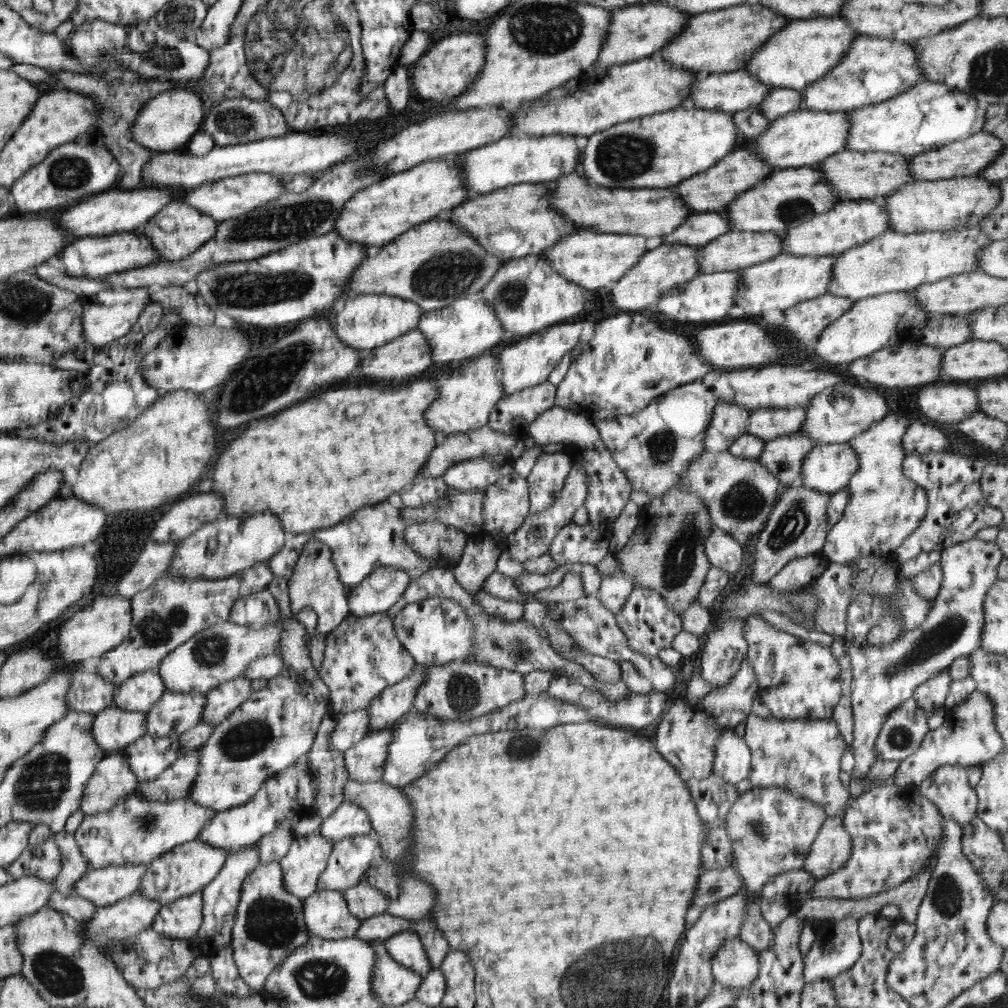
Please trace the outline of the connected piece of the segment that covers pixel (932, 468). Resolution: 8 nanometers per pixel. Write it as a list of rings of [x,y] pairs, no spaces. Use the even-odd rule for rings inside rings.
[[[946,451],[905,455],[902,474],[926,491],[928,504],[919,527],[893,552],[900,564],[921,552],[941,552],[971,539],[982,528],[996,525],[1003,527],[1002,511],[987,504],[981,489],[980,480],[985,466],[984,460],[946,454]]]

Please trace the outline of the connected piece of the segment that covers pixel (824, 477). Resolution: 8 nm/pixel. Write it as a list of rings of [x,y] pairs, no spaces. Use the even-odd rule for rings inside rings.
[[[848,443],[815,445],[802,462],[799,482],[832,495],[850,483],[858,462],[859,456]]]

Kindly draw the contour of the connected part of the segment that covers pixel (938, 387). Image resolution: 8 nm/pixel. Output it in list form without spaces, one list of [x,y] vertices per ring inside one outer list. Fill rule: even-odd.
[[[964,382],[954,384],[930,383],[919,388],[915,402],[920,416],[942,424],[958,424],[978,412],[978,398],[974,388]]]

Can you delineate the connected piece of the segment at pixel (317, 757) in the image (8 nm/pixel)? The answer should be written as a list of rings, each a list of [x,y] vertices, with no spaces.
[[[330,707],[327,708],[312,750],[307,755],[307,763],[317,782],[317,799],[313,807],[323,820],[332,816],[340,807],[346,783],[350,779],[345,765],[345,753],[335,751],[329,745],[338,716],[336,712],[330,711]]]

